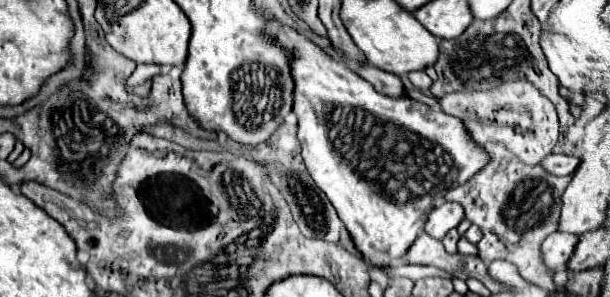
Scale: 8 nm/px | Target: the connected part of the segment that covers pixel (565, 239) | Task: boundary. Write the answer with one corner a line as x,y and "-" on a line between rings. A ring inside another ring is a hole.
560,231
554,235
548,235
546,241
542,243
542,255
546,259
546,265
550,269
566,267
566,263
574,255
576,245
578,245
578,235
560,233

